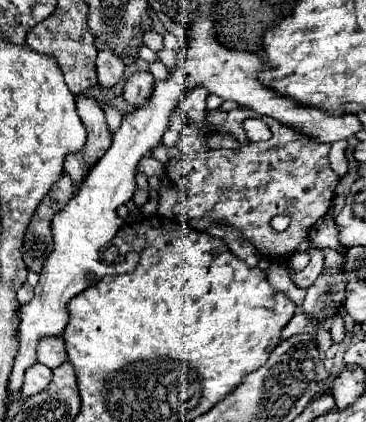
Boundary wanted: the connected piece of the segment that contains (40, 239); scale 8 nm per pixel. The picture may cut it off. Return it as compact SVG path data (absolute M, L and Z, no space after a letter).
M64 173L60 181L50 189L50 193L42 199L36 213L32 215L32 221L28 225L28 231L22 243L22 259L30 271L40 273L46 261L46 255L50 255L50 251L54 249L50 223L52 223L52 217L58 211L62 211L62 203L66 203L66 199L72 193L74 193L72 179L68 173Z

